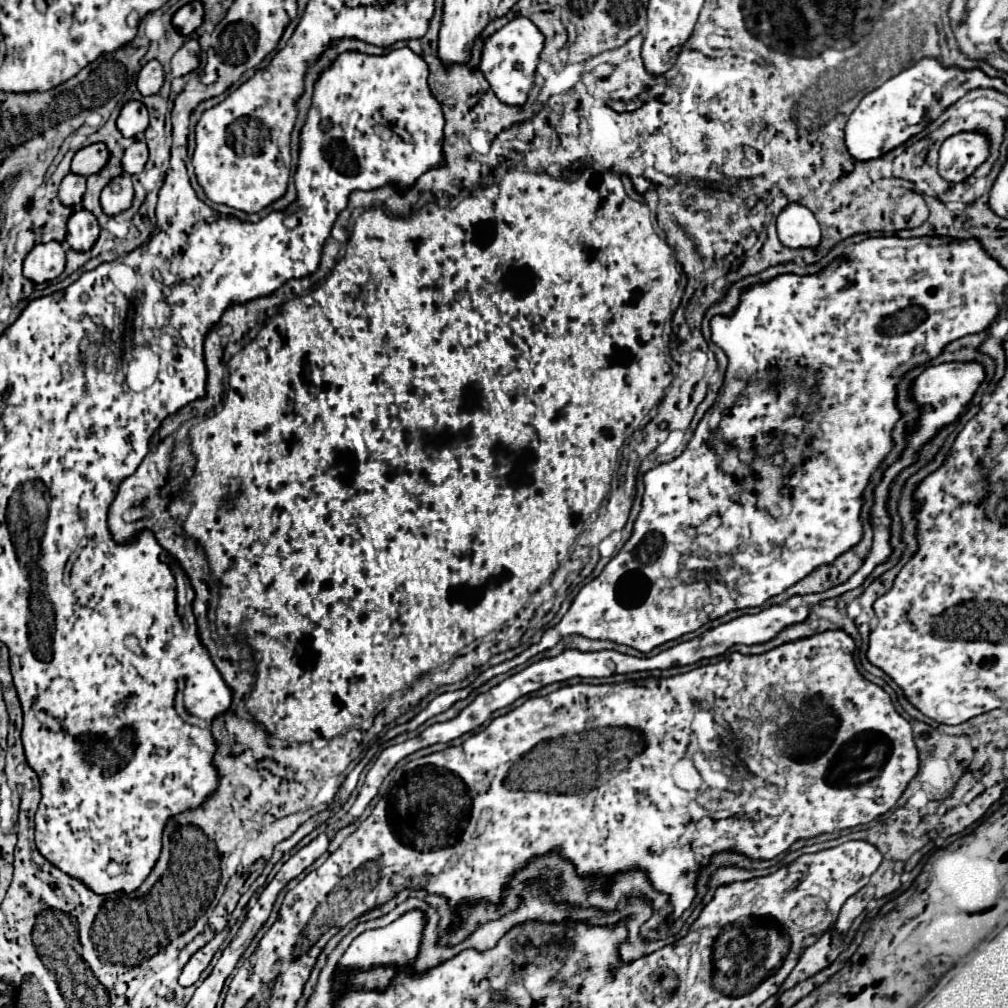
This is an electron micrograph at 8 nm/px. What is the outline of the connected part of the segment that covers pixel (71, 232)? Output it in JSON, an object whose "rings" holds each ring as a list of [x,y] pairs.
{"rings":[[[77,209],[67,221],[67,243],[75,251],[89,251],[99,237],[99,223],[87,209]]]}

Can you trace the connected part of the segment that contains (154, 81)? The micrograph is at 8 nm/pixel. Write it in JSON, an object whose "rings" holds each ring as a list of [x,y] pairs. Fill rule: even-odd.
{"rings":[[[149,61],[141,67],[139,79],[137,79],[137,89],[141,95],[155,95],[163,85],[163,67],[159,61]]]}

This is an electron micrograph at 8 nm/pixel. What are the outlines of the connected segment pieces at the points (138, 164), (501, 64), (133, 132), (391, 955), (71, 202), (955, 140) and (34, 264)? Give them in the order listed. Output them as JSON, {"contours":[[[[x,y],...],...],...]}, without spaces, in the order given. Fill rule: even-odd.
{"contours":[[[[135,139],[133,145],[129,149],[125,149],[125,153],[123,153],[123,159],[121,159],[123,171],[129,175],[141,173],[145,163],[147,163],[147,145],[145,145],[145,141]]],[[[515,17],[497,33],[485,39],[479,67],[485,79],[489,81],[491,89],[503,103],[523,105],[527,101],[527,93],[533,87],[533,77],[541,51],[543,51],[543,35],[527,17]]],[[[129,101],[121,107],[121,113],[117,117],[117,129],[123,133],[123,137],[137,137],[143,133],[149,125],[147,107],[141,101]]],[[[411,911],[411,913],[405,913],[403,917],[399,917],[397,921],[393,921],[391,925],[387,925],[385,929],[365,931],[349,945],[349,949],[341,957],[339,965],[345,969],[367,969],[373,965],[397,965],[397,967],[411,965],[417,955],[417,949],[419,949],[423,925],[425,925],[423,913]]],[[[69,173],[63,177],[63,181],[59,185],[59,201],[63,205],[69,205],[69,207],[79,205],[83,193],[85,193],[85,177],[83,175]]],[[[957,133],[939,151],[939,173],[943,179],[959,183],[967,179],[989,155],[987,137],[981,133]]],[[[57,241],[41,243],[29,251],[23,263],[23,275],[33,283],[45,283],[59,277],[65,269],[65,251]]]]}

